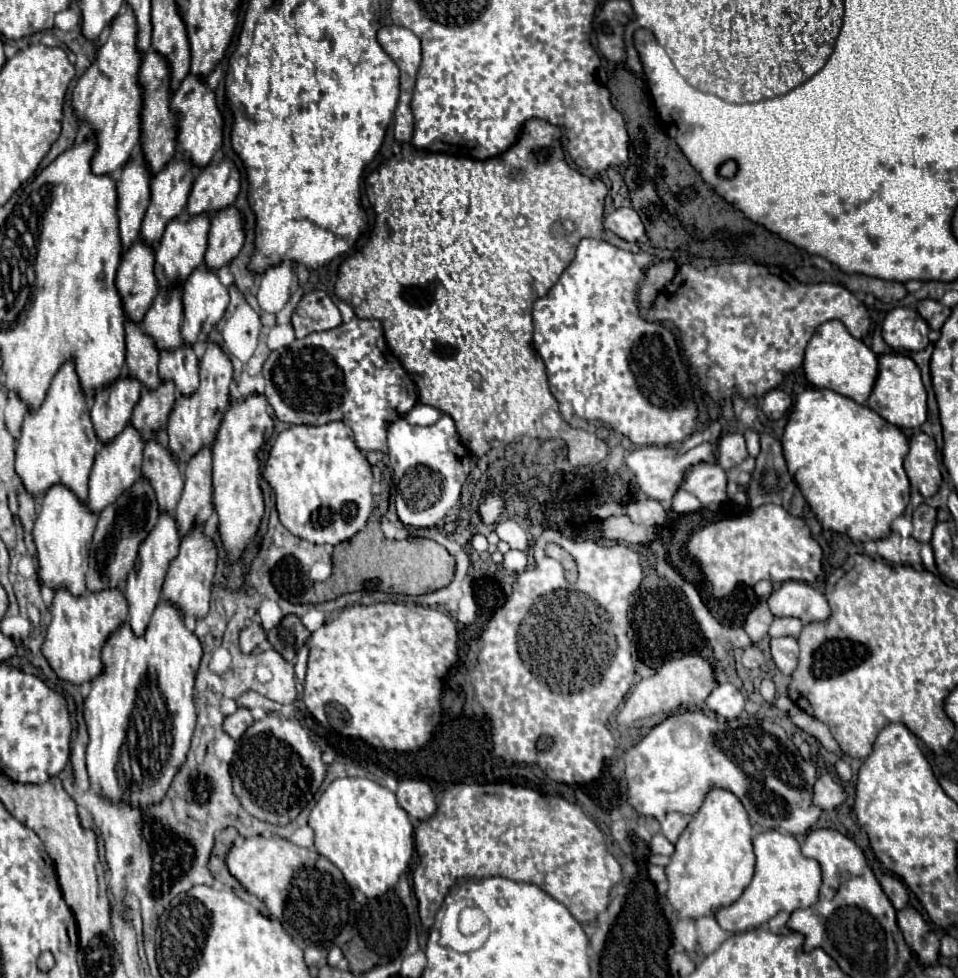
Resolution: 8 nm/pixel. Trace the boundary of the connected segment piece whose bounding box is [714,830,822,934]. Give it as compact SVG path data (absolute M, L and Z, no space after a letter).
M778 830L762 832L754 838L754 854L756 854L756 870L754 878L742 896L714 912L720 928L736 934L748 928L758 928L774 918L778 912L794 912L798 908L808 908L818 900L822 872L818 862L804 858L800 852L800 844L794 836L784 836Z

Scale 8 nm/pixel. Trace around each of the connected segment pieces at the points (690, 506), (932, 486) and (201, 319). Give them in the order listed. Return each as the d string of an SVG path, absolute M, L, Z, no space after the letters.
M678 490L674 496L674 502L672 502L672 510L678 514L690 514L690 512L700 510L700 502L698 502L698 498L694 498L694 494L690 494L686 490Z
M916 432L910 438L910 452L904 458L904 468L912 484L912 490L920 492L924 498L936 494L942 482L942 474L936 456L936 442L932 436L924 432Z
M204 264L198 266L188 280L182 284L182 304L184 304L184 322L182 322L182 338L184 342L198 342L198 340L206 340L208 332L212 330L214 324L218 324L218 320L222 318L226 306L228 306L228 290L226 286L218 280L216 270L206 268Z

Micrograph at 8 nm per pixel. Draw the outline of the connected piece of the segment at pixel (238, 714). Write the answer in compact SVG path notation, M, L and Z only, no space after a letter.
M238 708L232 716L226 716L226 718L224 718L222 728L224 728L224 732L226 732L230 738L238 740L252 722L254 722L254 720L252 720L250 710L248 710L248 708Z

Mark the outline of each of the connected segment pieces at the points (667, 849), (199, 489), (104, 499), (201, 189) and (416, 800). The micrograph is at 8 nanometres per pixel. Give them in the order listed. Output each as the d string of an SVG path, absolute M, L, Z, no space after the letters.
M656 834L650 842L650 850L652 854L664 854L664 856L672 856L674 854L674 844L664 836L664 834Z
M204 446L186 464L186 484L176 506L176 522L182 534L186 534L194 522L206 522L210 518L214 510L212 496L212 456L210 446Z
M128 424L114 440L102 444L90 472L88 508L92 512L102 512L110 502L114 502L114 498L118 498L118 494L122 494L122 490L126 490L126 486L130 486L130 482L136 482L142 476L140 472L142 450L144 450L142 434L132 424Z
M224 156L218 164L208 164L200 170L194 180L190 200L186 206L188 214L216 212L230 206L240 192L240 170L232 158Z
M404 780L396 790L400 808L416 820L428 820L436 810L436 800L430 786L422 780Z

